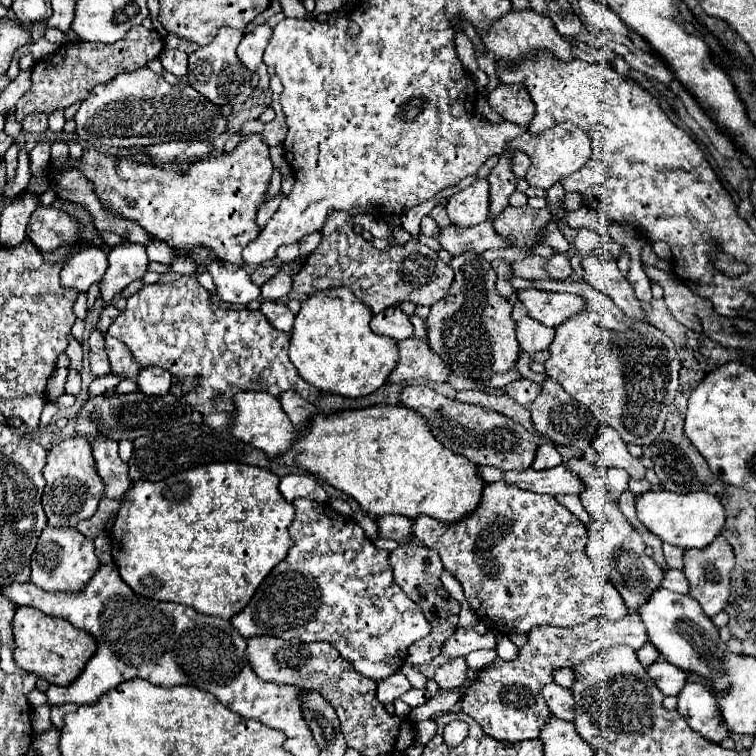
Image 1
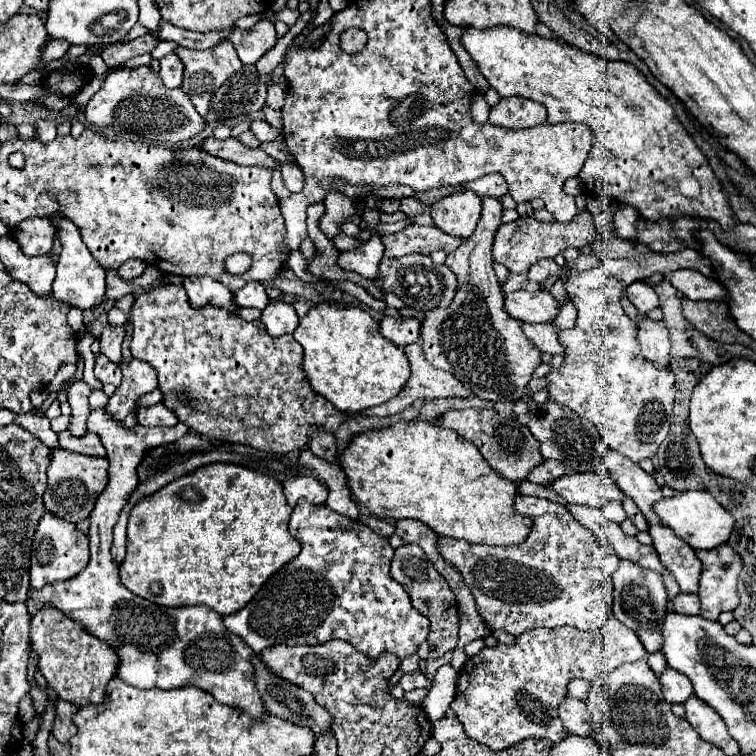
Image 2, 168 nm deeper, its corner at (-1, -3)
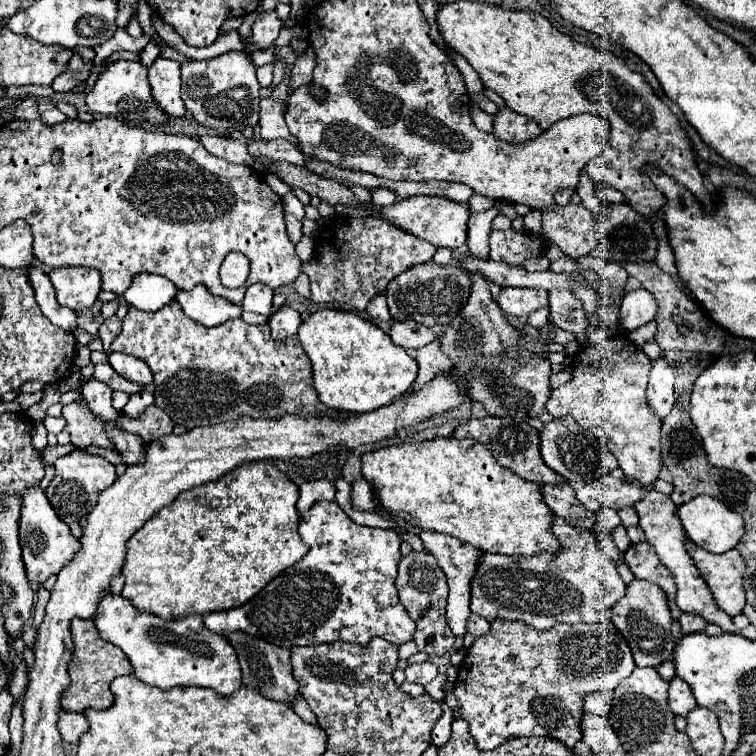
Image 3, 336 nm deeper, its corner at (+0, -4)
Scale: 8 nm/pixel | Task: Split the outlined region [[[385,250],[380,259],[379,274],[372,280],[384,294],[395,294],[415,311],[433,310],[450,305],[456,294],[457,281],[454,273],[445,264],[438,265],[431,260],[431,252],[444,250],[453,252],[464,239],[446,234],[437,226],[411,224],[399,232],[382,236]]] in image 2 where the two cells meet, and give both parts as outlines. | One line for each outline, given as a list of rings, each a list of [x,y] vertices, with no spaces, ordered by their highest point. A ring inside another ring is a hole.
[[[411,224],[399,232],[384,234],[382,242],[385,246],[384,256],[397,258],[413,253],[429,255],[435,250],[453,252],[464,242],[464,239],[446,234],[435,225]]]
[[[421,253],[405,254],[397,258],[383,256],[379,263],[378,277],[372,282],[384,294],[395,294],[407,307],[418,312],[450,305],[457,290],[457,281],[452,270],[445,264],[435,264],[431,256]]]

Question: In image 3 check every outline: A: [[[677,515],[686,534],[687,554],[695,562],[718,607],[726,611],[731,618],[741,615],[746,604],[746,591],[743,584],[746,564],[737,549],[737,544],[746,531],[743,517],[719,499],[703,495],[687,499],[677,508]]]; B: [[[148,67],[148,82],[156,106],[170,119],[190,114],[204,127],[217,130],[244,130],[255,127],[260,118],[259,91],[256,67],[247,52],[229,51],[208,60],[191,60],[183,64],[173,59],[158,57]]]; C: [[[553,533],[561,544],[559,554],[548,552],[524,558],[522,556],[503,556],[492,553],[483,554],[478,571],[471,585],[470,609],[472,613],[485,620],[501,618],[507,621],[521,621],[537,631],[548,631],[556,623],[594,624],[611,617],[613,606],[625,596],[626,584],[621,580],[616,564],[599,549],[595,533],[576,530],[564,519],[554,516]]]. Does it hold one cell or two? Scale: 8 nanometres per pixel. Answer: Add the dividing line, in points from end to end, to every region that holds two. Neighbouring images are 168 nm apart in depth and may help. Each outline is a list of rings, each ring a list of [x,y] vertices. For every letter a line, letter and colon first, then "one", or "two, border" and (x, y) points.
A: two, border (686, 540), (691, 540), (697, 546), (711, 553), (722, 553), (731, 548), (736, 548)
B: two, border (180, 64), (180, 97), (188, 113)
C: one

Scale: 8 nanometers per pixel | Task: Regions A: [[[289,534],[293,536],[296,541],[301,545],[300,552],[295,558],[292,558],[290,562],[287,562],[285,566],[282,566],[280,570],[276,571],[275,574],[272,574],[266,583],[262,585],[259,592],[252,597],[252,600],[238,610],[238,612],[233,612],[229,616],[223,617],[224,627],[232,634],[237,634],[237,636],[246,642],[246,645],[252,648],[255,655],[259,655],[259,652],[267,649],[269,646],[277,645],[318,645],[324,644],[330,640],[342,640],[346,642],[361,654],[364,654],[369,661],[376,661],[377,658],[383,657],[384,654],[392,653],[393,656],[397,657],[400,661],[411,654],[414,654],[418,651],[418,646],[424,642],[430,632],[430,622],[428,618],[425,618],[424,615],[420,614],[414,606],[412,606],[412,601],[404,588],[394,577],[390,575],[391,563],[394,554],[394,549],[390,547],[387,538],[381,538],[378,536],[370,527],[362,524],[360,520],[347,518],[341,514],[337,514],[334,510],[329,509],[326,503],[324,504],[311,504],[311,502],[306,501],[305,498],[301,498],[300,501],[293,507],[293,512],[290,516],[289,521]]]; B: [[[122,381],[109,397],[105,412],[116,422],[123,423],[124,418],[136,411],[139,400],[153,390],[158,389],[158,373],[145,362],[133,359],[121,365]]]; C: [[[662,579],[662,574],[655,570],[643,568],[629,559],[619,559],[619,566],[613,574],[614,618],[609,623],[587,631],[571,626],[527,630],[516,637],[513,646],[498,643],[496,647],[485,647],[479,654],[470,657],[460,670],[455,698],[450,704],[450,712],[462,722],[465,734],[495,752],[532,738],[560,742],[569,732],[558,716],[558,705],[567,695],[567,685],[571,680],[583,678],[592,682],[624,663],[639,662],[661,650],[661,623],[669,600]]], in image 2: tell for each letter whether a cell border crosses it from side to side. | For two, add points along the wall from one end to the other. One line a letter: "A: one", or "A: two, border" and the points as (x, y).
A: one
B: one
C: two, border (614, 617), (635, 632), (643, 647), (649, 653)

